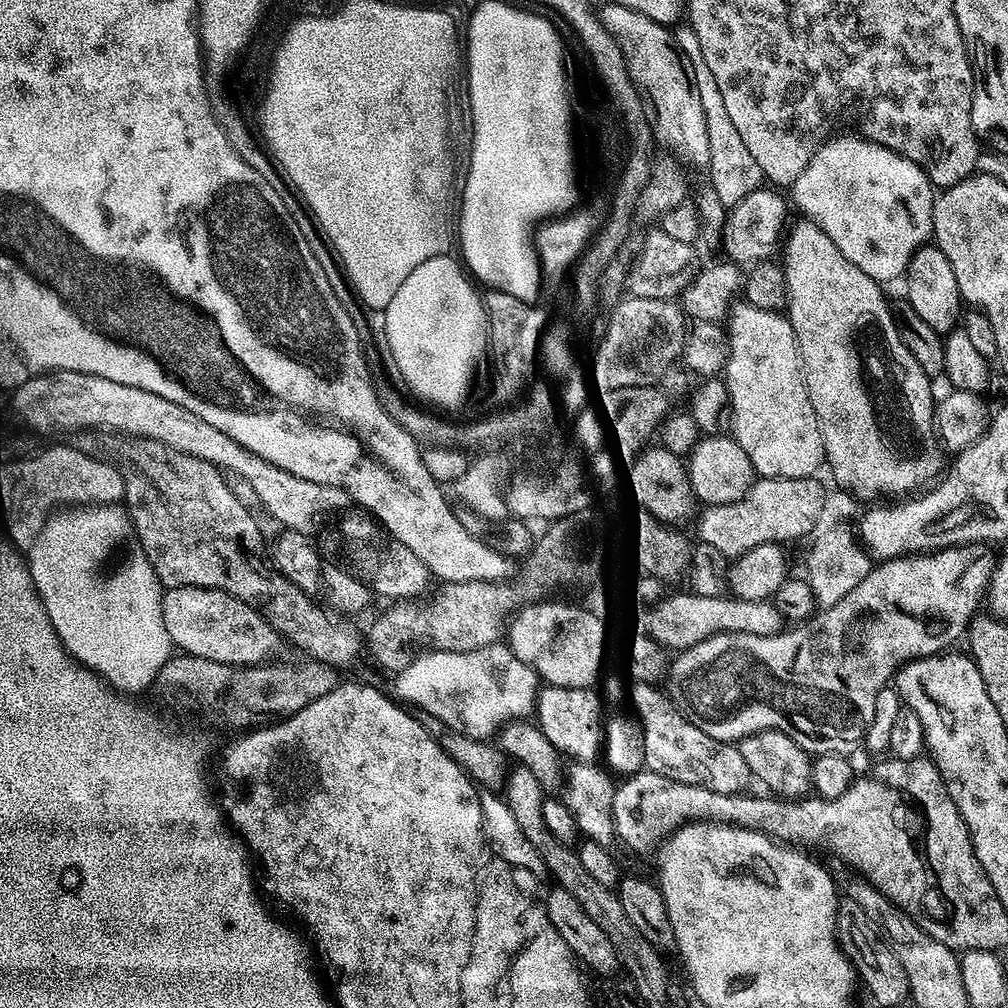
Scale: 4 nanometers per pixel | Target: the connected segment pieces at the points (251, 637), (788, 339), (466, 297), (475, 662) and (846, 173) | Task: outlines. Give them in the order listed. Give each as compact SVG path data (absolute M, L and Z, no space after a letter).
M184 586L167 589L163 596L162 618L169 641L179 651L220 663L259 665L282 645L281 636L256 610L217 588Z
M740 302L731 309L726 320L728 346L731 352L723 370L731 400L732 421L730 432L753 464L755 475L760 478L802 478L816 476L825 463L824 443L820 423L810 406L810 398L804 381L800 351L792 323L787 315L762 310Z
M441 254L422 262L422 266L414 266L382 312L384 340L388 343L388 352L392 355L397 374L404 379L403 387L408 392L412 391L418 399L433 404L432 408L436 410L440 410L438 408L443 404L460 404L466 400L468 371L470 362L476 361L480 349L482 327L480 293L474 286L472 290L471 283L473 281L466 275L459 259L451 260L448 254Z
M495 642L464 653L425 651L400 672L395 673L396 692L408 704L421 708L428 716L441 720L445 729L461 732L475 740L495 737L512 721L523 721L533 715L537 703L538 675L512 653L507 643Z
M859 134L840 136L817 147L808 164L790 185L791 199L801 208L803 215L814 223L862 270L878 282L896 280L905 275L912 255L925 247L932 236L932 201L934 185L925 172L910 158L890 150L885 144L865 140Z

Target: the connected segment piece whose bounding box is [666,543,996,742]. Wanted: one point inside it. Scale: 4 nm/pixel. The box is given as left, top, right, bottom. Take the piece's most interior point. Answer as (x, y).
(912, 606)

